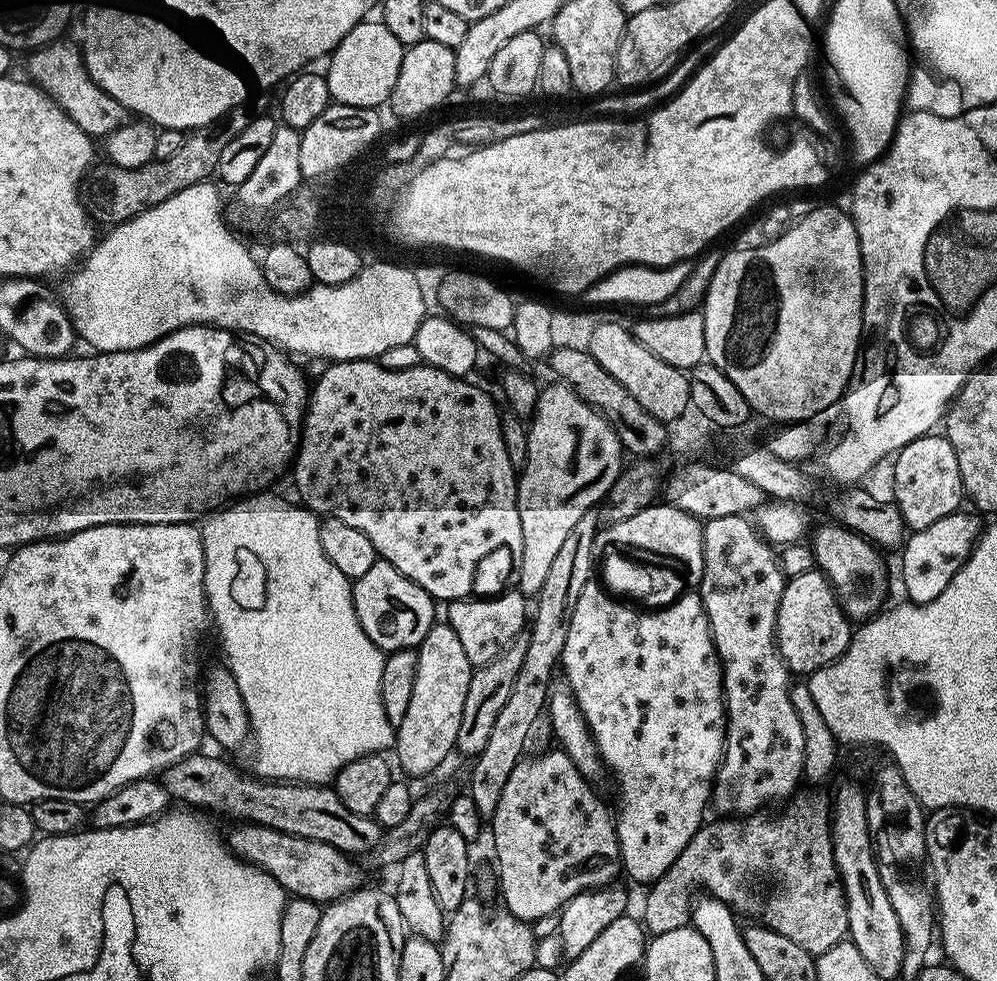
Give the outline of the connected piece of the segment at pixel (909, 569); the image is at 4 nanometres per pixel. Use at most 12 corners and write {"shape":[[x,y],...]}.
{"shape":[[961,510],[912,532],[899,553],[909,601],[934,602],[980,539]]}

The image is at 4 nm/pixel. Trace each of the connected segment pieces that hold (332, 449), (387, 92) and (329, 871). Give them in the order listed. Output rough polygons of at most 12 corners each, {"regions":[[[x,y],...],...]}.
{"regions":[[[437,368],[311,385],[299,503],[437,602],[522,554],[501,409]],[[365,19],[327,61],[337,104],[392,99],[406,45]],[[251,822],[226,836],[285,893],[323,906],[365,883],[347,852]]]}

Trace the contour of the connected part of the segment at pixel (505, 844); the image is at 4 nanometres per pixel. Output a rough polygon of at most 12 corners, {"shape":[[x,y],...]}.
{"shape":[[561,750],[522,758],[490,817],[520,920],[621,875],[613,813]]}

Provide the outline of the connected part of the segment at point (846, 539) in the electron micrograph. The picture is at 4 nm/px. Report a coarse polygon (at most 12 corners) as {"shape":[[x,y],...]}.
{"shape":[[839,523],[811,533],[816,568],[849,621],[885,607],[877,545]]}

